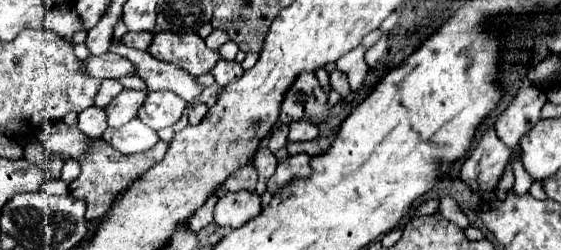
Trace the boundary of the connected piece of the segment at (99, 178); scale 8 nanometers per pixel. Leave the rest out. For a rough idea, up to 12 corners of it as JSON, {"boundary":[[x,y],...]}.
{"boundary":[[102,139],[78,159],[70,193],[94,219],[98,197],[118,195],[168,151],[158,141],[144,153],[120,155]]}

